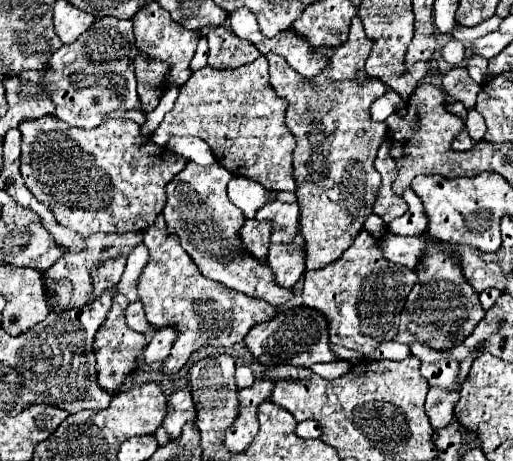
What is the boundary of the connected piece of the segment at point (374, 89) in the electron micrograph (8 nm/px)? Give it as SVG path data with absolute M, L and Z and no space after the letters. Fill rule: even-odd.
M354 16L346 44L330 50L318 48L324 56L328 56L330 66L314 78L300 76L296 70L292 70L286 64L286 60L280 60L280 56L276 54L266 56L270 62L270 84L274 86L276 94L284 96L290 104L286 114L286 126L296 136L294 180L296 180L296 196L300 204L300 228L306 238L306 266L310 270L320 270L330 262L336 262L338 256L342 256L342 252L350 248L350 244L362 230L362 224L372 214L372 206L378 196L380 176L374 170L374 160L382 140L386 140L388 128L386 124L370 120L370 104L386 92L386 86L382 84L382 80L374 80L374 78L366 80L364 84L356 82L356 72L364 68L370 48L372 44L370 40L366 40L362 20Z

